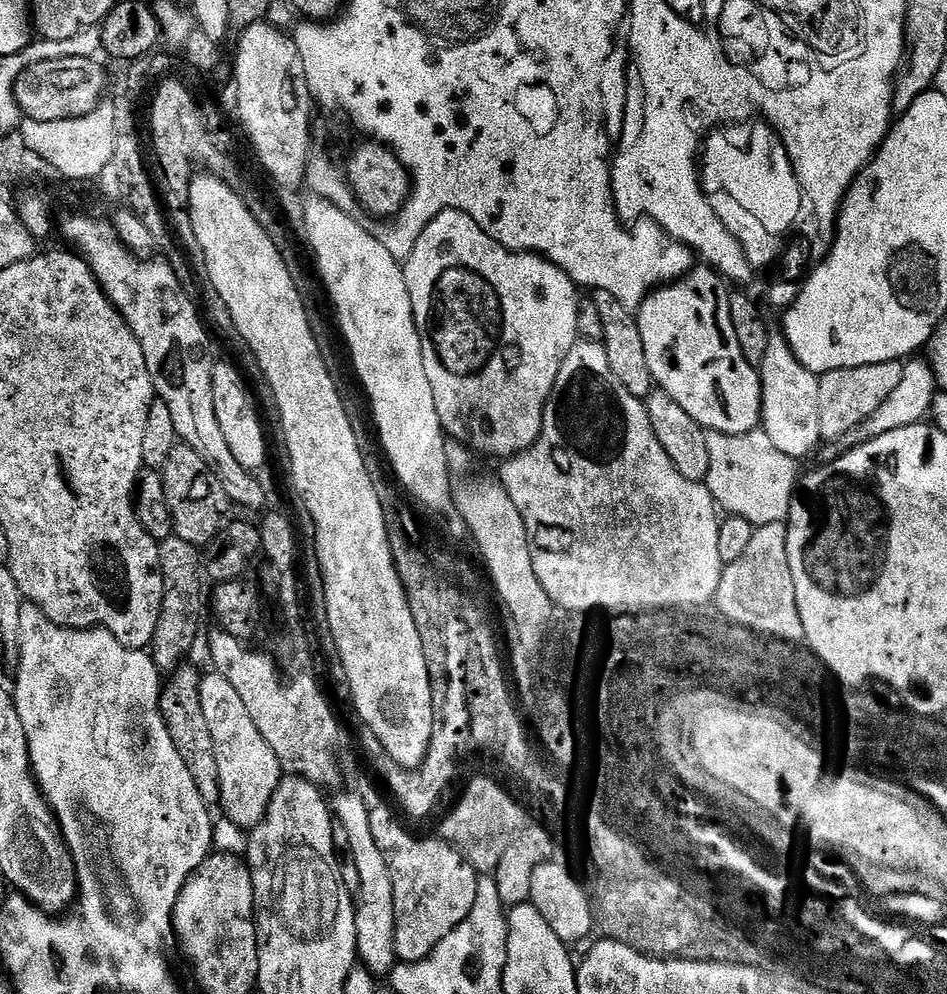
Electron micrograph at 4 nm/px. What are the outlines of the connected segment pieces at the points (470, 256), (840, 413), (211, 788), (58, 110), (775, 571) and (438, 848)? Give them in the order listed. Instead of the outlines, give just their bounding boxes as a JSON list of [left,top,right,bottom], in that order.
[[402,210,580,458],[818,360,904,442],[160,662,220,806],[16,56,105,122],[714,523,804,642],[370,808,478,964]]

